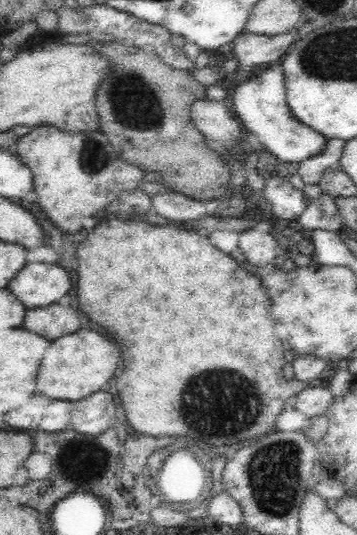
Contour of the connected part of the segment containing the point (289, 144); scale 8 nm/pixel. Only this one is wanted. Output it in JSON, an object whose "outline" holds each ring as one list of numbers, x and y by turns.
{"outline":[[275,64,263,70,259,76,239,85,233,94,233,110,240,122,243,122,249,132,257,136,265,150,270,155,277,156,283,162,298,162,307,160,322,152,327,146,327,137,301,124,296,119,286,103,286,88,282,65]]}

